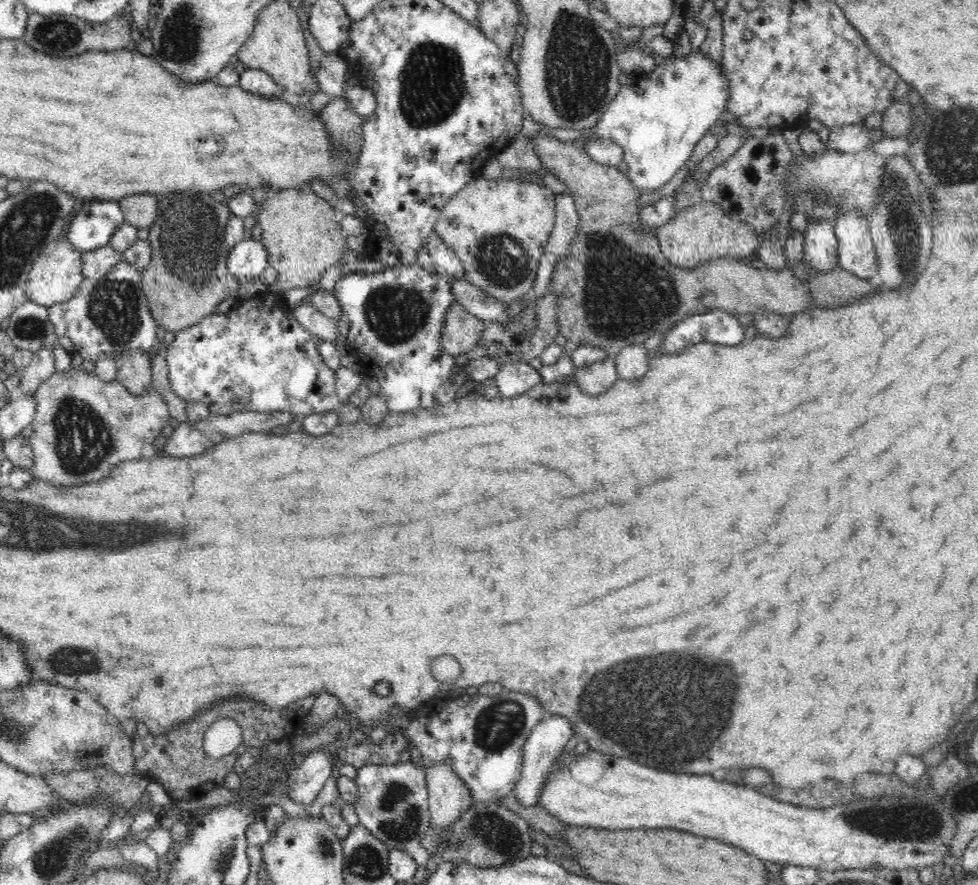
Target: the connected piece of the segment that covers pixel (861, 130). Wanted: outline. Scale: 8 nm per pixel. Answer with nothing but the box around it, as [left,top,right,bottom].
[827,123,871,154]

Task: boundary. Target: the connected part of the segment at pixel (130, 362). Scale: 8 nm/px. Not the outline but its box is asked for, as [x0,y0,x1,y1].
[115,350,153,396]

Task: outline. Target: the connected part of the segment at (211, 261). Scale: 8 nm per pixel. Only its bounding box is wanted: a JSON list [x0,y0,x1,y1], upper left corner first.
[142,192,239,332]

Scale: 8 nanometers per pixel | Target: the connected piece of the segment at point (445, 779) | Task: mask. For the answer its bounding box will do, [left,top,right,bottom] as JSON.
[425,762,472,828]

